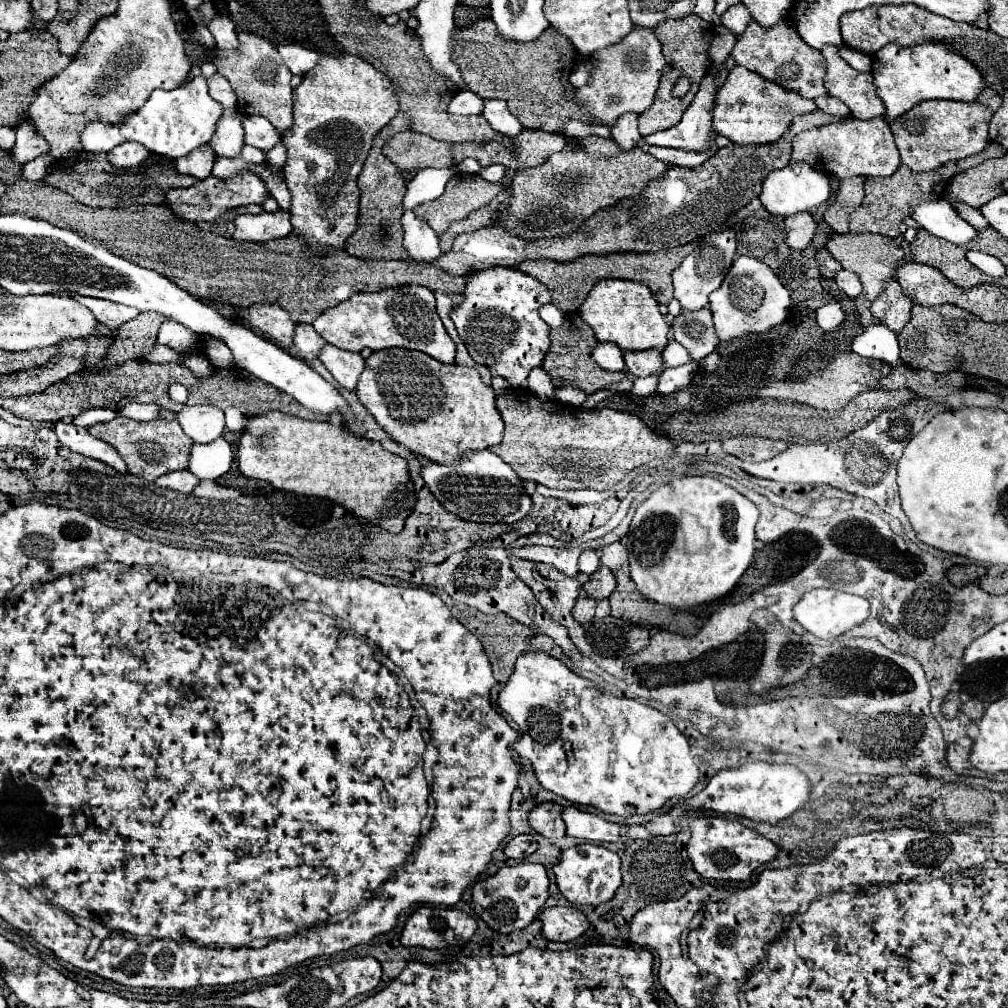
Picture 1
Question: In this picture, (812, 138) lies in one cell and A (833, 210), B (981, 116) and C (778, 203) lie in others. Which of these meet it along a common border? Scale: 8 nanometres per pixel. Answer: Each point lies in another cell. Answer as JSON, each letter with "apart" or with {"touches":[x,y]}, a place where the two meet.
{"A":{"touches":[851,176]},"B":{"touches":[895,143]},"C":{"touches":[811,165]}}

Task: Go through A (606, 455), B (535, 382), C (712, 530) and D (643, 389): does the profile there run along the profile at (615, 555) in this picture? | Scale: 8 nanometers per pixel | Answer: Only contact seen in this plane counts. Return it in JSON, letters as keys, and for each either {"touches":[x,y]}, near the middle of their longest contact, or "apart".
{"A":"apart","B":"apart","C":{"touches":[627,551]},"D":"apart"}

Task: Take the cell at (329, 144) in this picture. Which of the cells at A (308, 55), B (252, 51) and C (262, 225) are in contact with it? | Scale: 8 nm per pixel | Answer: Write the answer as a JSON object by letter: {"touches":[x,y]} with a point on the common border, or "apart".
{"A":{"touches":[314,66]},"B":{"touches":[292,112]},"C":{"touches":[290,221]}}

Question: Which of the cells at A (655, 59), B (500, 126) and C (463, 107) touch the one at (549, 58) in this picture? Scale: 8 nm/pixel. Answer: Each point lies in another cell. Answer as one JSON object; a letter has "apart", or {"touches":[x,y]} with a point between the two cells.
{"A":{"touches":[581,109]},"B":{"touches":[510,110]},"C":{"touches":[476,93]}}

